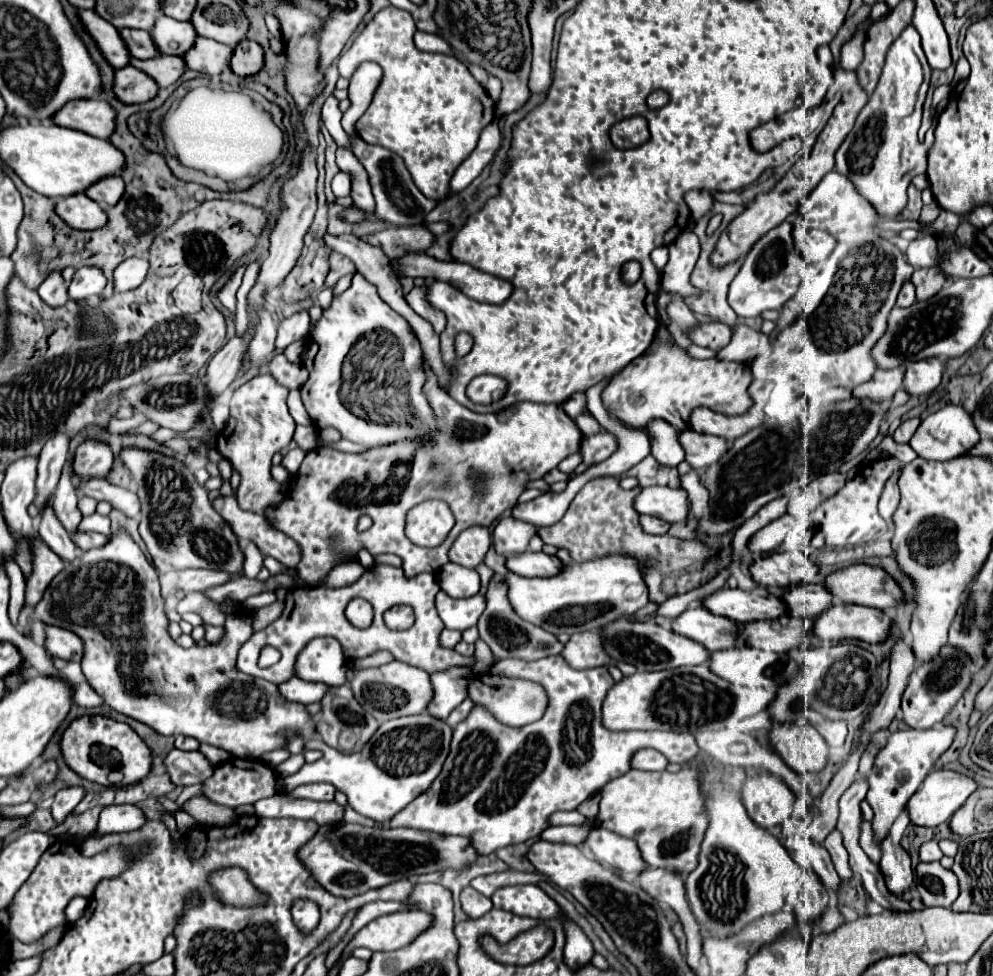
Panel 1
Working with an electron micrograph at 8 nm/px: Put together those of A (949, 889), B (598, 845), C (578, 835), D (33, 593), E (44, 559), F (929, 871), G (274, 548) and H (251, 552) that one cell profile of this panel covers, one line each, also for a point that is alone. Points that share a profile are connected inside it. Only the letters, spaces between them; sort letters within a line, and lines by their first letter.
A F
B
C
D E
G
H

